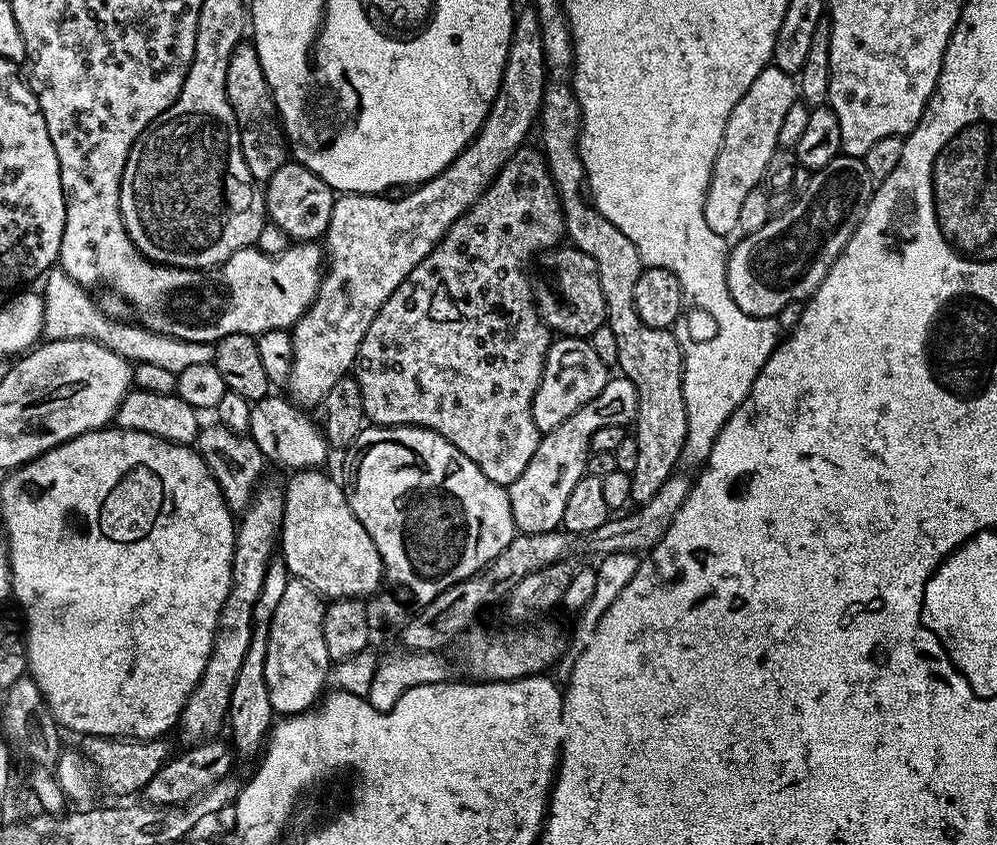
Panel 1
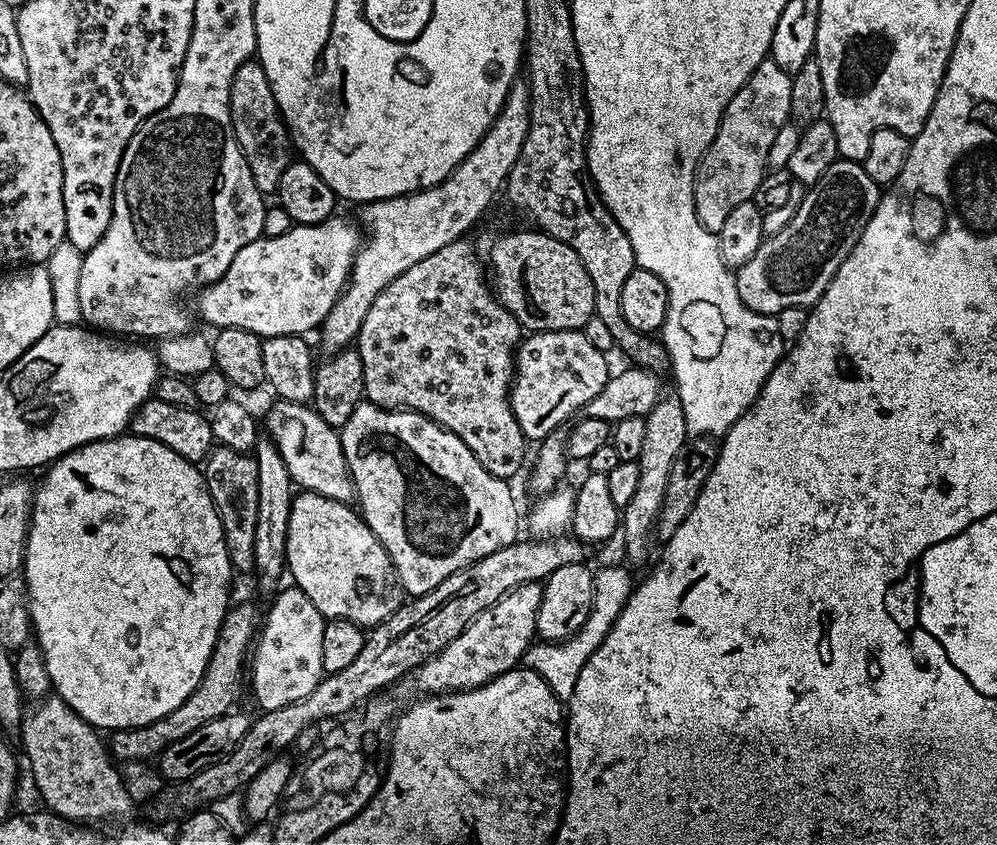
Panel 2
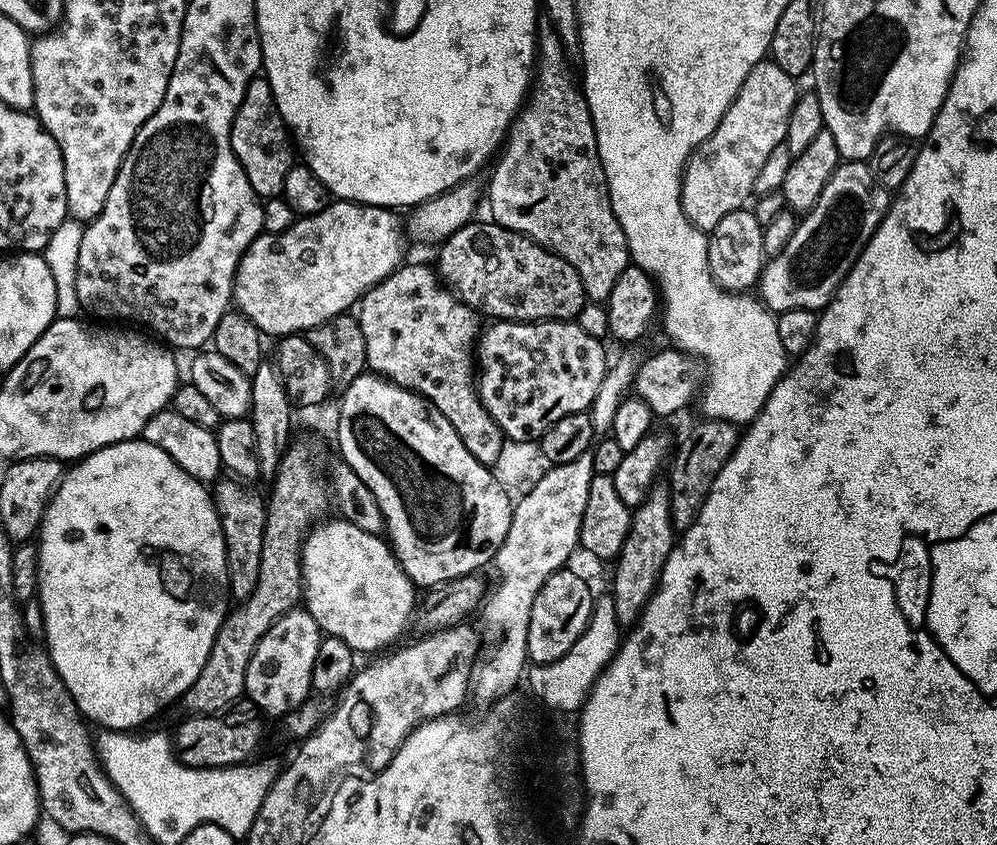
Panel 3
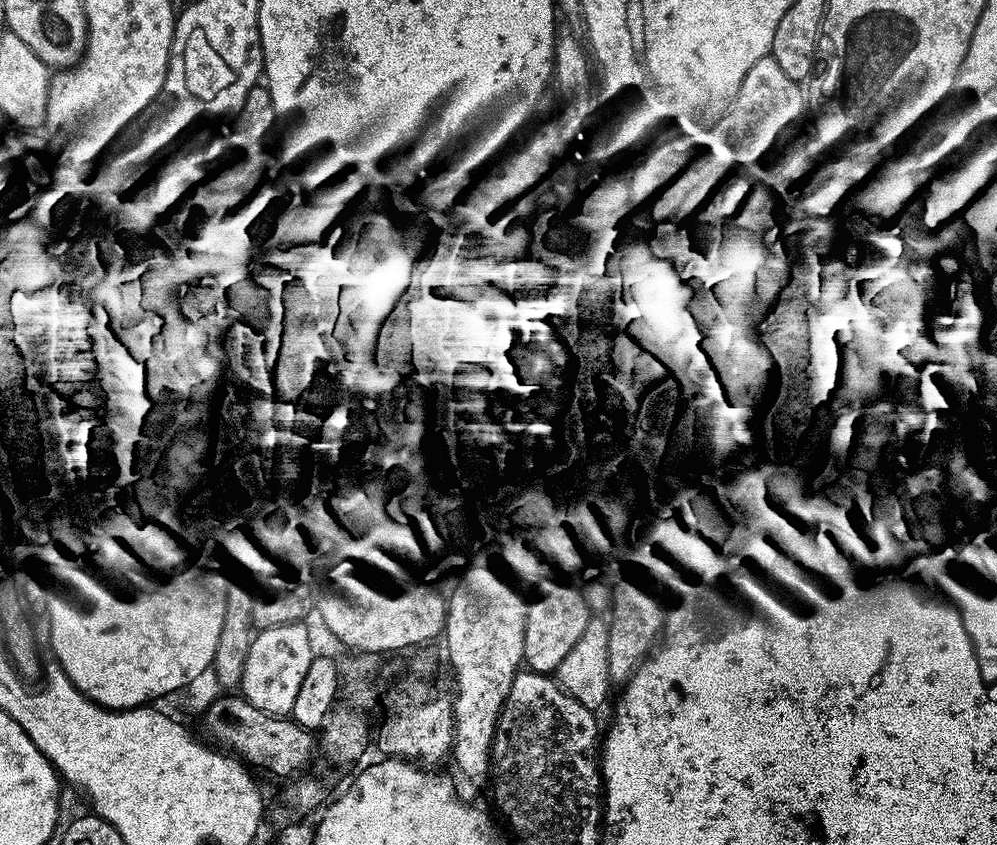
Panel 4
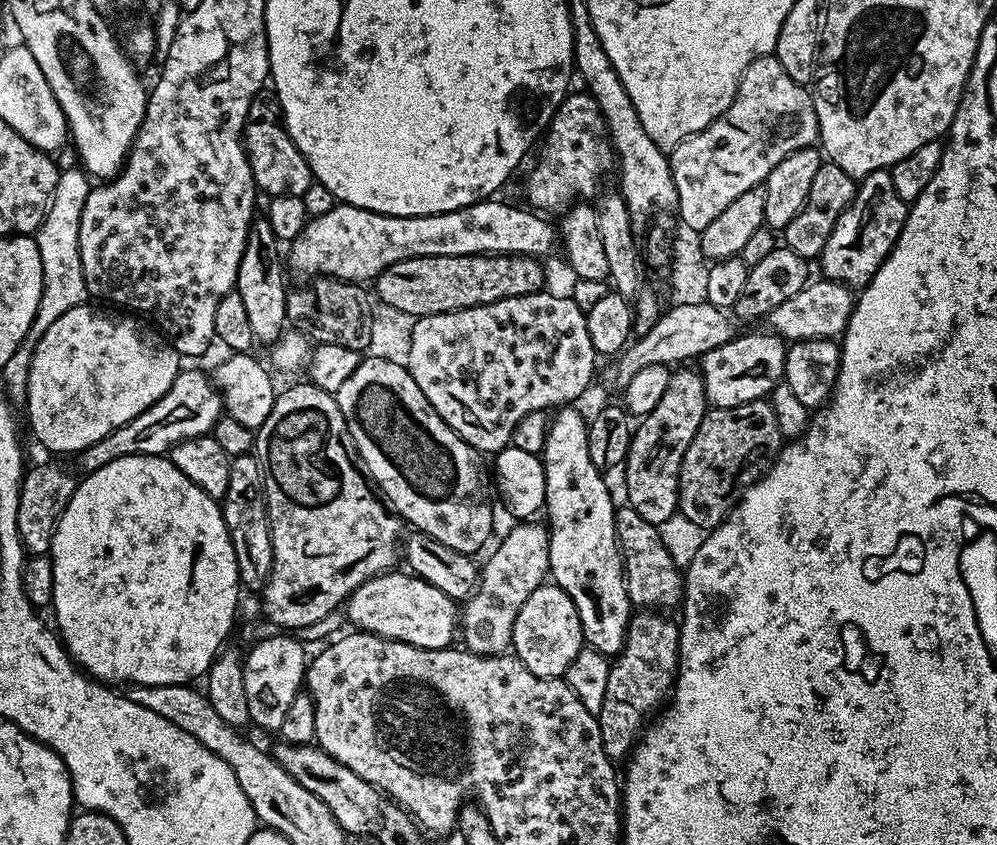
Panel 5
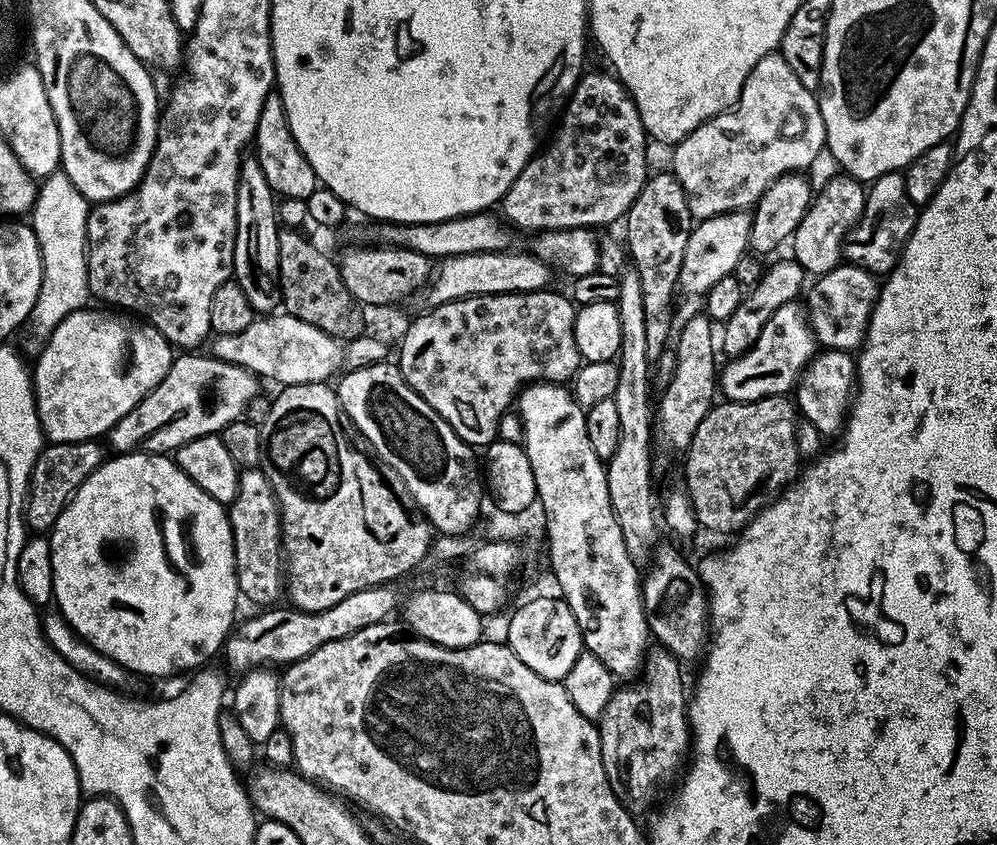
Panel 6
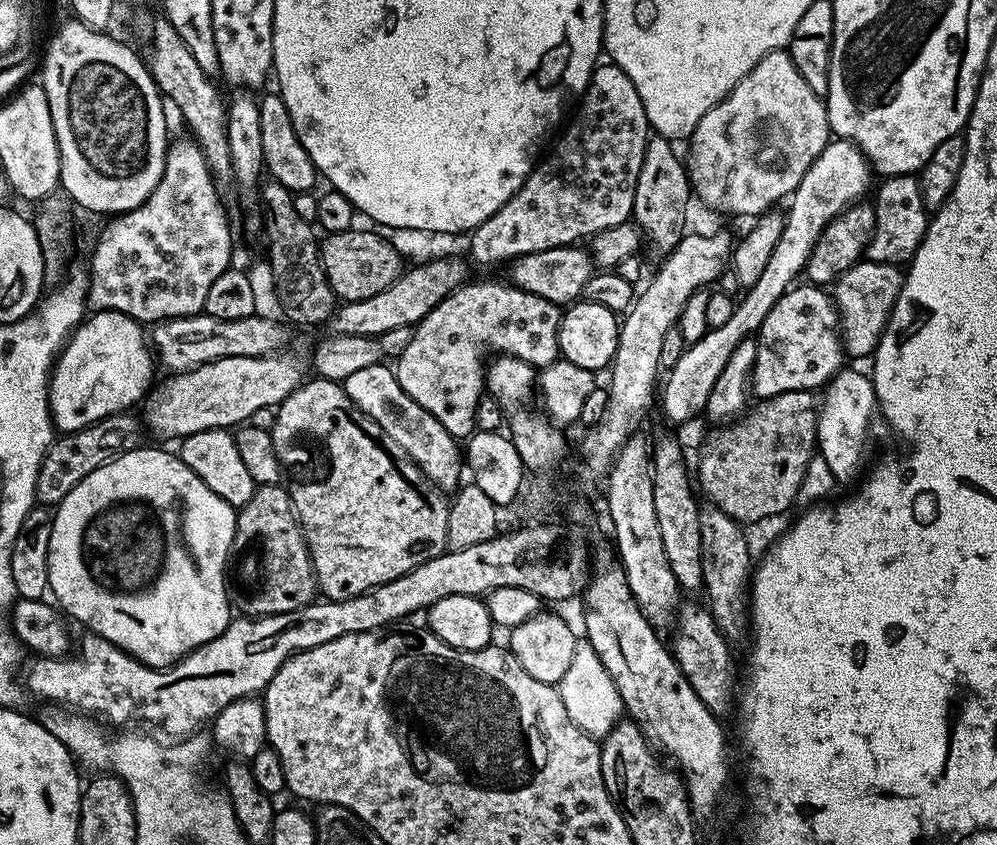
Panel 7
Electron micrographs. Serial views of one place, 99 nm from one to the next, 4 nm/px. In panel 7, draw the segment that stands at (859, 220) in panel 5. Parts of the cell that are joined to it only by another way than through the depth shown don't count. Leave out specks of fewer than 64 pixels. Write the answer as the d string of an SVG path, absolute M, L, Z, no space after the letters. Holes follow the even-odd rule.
M915 175L911 176L889 176L883 181L880 189L877 187L874 207L876 210L876 229L868 243L867 259L874 262L886 262L897 266L904 266L911 261L912 255L918 250L918 246L924 240L930 219L929 209L924 207L922 194L920 193L920 181Z

